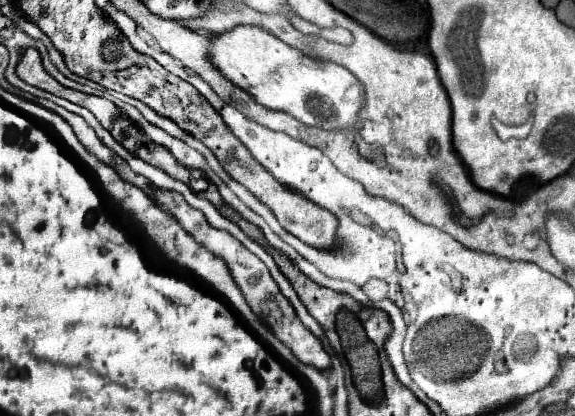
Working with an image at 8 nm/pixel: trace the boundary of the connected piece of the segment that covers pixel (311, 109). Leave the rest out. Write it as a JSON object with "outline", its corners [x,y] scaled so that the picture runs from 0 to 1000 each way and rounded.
{"outline":[[[409,63],[405,72],[391,72],[384,82],[374,82],[370,101],[363,111],[360,139],[377,168],[384,168],[384,178],[405,207],[412,207],[412,212],[426,216],[430,226],[437,226],[447,250],[454,250],[468,264],[499,269],[499,274],[513,279],[517,288],[523,288],[534,303],[603,308],[603,303],[614,298],[614,284],[621,284],[621,274],[628,269],[631,207],[628,207],[628,197],[621,197],[621,188],[614,188],[614,178],[607,168],[600,168],[597,159],[590,159],[583,149],[544,144],[544,139],[523,130],[520,120],[499,111],[496,101],[478,91],[475,82],[461,77],[457,67]]]}

